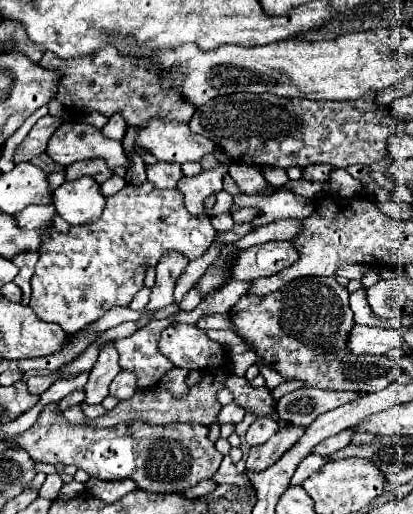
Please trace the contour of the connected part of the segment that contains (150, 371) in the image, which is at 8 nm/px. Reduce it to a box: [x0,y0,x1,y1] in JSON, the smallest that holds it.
[113,317,173,389]

